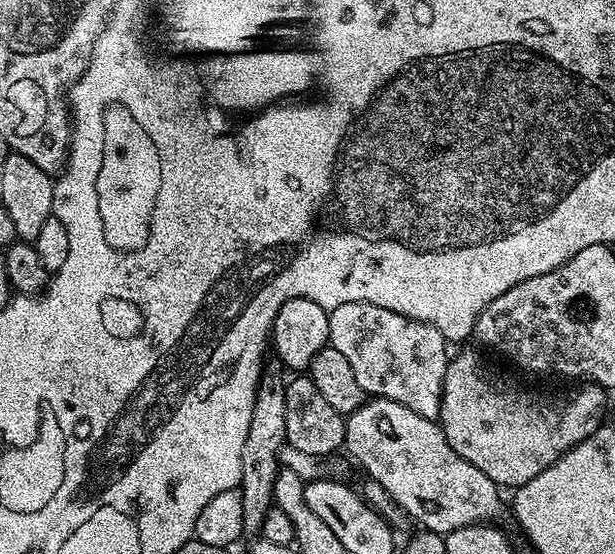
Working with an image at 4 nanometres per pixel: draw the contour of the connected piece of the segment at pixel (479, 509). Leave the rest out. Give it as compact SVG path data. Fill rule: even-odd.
M369 398L347 416L345 441L345 450L363 467L366 475L380 483L395 506L418 521L423 530L445 535L460 527L487 524L498 519L496 517L502 509L500 487L478 467L473 467L472 463L456 455L439 422L425 419L394 400Z

